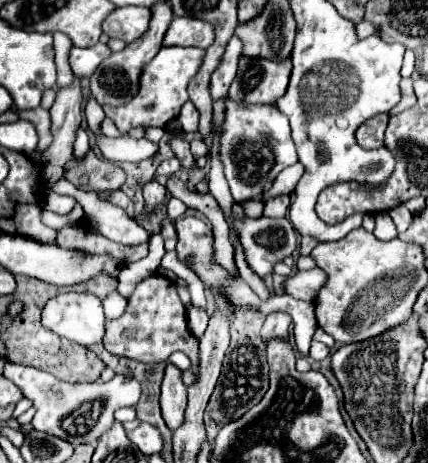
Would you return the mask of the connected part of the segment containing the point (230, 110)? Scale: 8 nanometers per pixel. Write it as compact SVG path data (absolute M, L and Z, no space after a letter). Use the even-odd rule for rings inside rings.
M225 99L225 117L219 135L219 153L225 179L229 181L235 201L259 197L263 187L271 183L281 169L297 163L297 151L289 131L289 119L277 105L245 105Z

